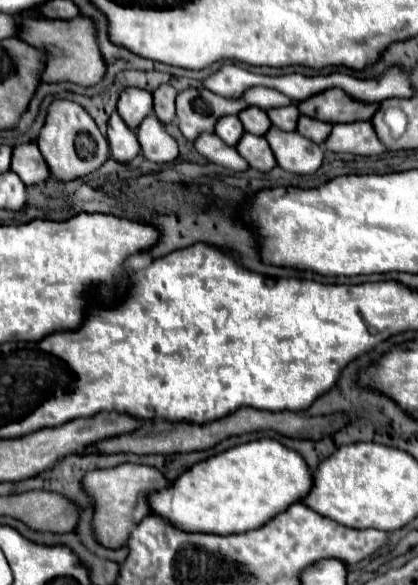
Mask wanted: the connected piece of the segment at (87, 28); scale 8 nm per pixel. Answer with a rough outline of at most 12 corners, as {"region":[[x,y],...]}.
{"region":[[92,18],[24,20],[20,40],[52,44],[44,82],[94,86],[106,60]]}

